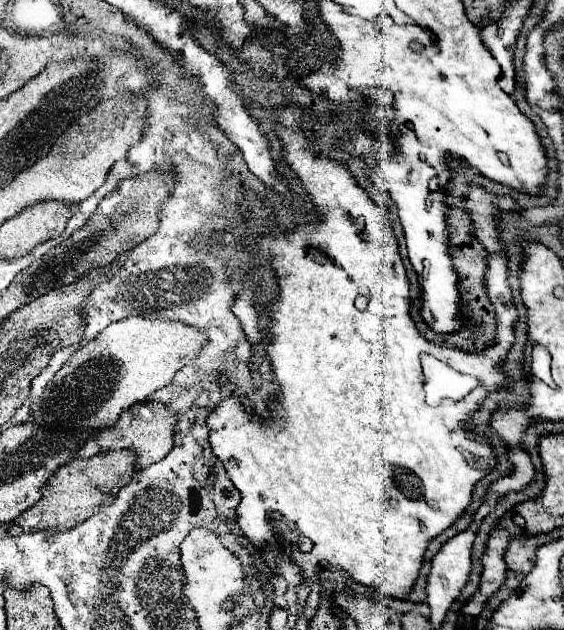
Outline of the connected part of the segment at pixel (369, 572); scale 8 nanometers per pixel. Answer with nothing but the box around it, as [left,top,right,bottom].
[208,107,520,601]

